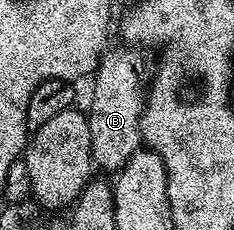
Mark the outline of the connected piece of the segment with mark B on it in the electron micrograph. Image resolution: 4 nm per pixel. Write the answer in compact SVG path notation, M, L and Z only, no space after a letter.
M105 51L100 65L96 67L94 79L91 81L92 105L86 108L90 122L92 163L97 169L105 168L109 174L119 172L121 166L142 146L140 119L146 99L146 80L140 77L144 72L144 60L136 53L139 51L112 51Z

